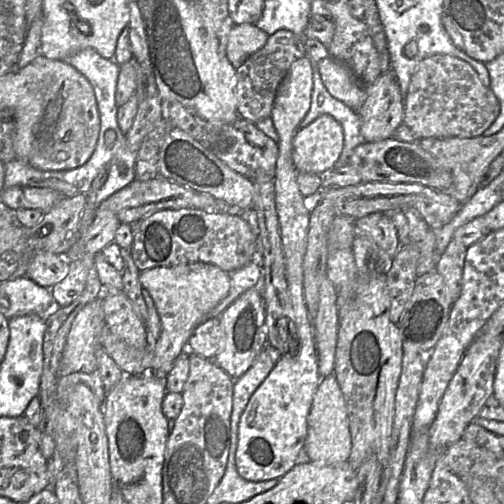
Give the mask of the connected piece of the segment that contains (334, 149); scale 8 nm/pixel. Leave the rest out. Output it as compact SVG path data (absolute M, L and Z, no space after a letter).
M324 114L296 133L293 162L297 171L320 175L337 166L343 147L342 125L332 116Z

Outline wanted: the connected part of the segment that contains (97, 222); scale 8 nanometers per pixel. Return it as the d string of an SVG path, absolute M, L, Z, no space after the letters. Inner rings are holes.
M97 211L92 225L82 236L83 246L89 253L96 255L114 242L120 225L119 219L112 211Z

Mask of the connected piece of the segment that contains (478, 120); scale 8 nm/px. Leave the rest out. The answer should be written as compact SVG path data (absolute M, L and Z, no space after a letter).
M446 54L423 59L412 75L405 97L404 124L419 139L482 136L501 111L500 102L467 62Z

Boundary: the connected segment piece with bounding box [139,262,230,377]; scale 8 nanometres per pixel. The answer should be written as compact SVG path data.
M194 262L143 271L139 281L153 299L161 322L161 332L153 347L153 370L150 373L166 377L176 359L186 350L195 328L211 318L209 312L228 295L230 276L213 264Z

